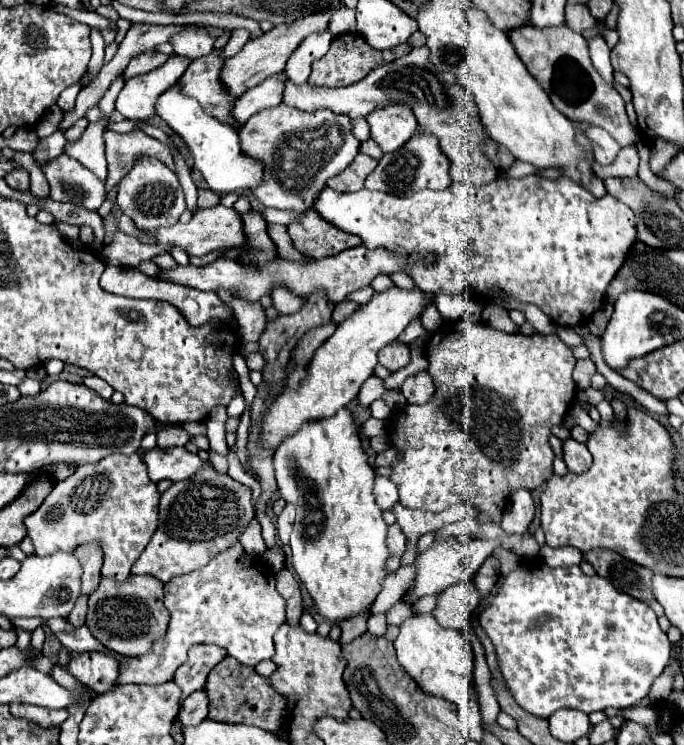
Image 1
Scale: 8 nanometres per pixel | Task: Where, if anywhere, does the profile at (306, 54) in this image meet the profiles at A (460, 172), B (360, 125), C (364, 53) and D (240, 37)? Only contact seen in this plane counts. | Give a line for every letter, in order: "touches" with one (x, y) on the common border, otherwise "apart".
A: touches (295, 82)
B: apart
C: touches (319, 58)
D: apart

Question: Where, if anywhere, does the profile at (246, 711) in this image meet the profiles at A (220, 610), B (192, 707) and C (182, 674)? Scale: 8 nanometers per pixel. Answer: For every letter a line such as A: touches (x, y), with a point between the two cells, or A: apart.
A: touches (237, 661)
B: touches (207, 702)
C: touches (211, 670)

